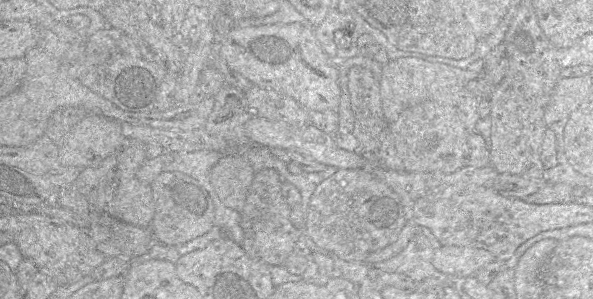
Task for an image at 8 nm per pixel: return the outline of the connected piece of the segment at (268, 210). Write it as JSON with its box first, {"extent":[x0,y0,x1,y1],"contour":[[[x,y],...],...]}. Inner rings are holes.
{"extent":[240,168,301,266],"contour":[[[272,168],[255,172],[240,211],[240,226],[245,237],[252,240],[258,255],[270,266],[283,265],[301,237],[301,230],[290,220],[290,210],[291,206],[285,201],[281,192],[279,173]]]}

